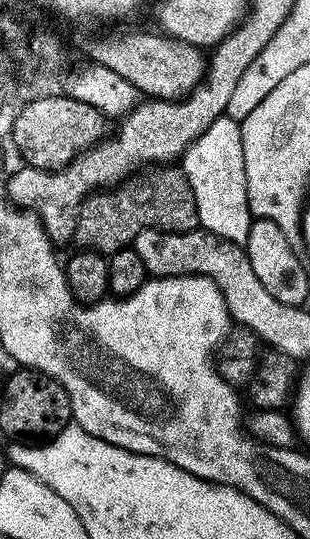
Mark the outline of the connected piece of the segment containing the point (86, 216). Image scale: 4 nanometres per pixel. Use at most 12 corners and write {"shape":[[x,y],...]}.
{"shape":[[174,164],[86,197],[73,241],[109,256],[140,232],[199,229]]}

